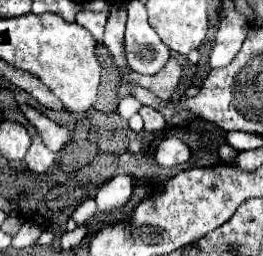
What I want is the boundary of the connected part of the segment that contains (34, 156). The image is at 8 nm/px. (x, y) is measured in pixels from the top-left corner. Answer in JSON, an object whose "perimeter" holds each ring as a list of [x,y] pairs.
{"perimeter":[[[36,135],[28,153],[26,153],[26,165],[32,173],[44,173],[52,163],[54,163],[56,155],[52,151],[48,151],[44,145],[42,145],[42,139]]]}

